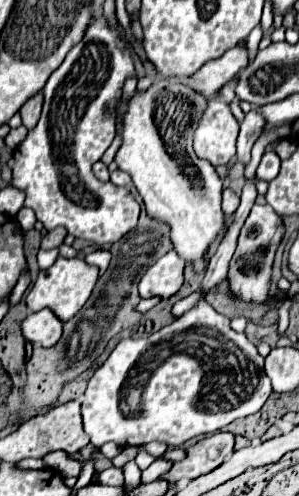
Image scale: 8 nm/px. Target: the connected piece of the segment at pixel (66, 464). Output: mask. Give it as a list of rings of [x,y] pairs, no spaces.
[[[49,452],[43,460],[63,477],[77,477],[81,471],[81,462],[67,458],[65,452]]]

